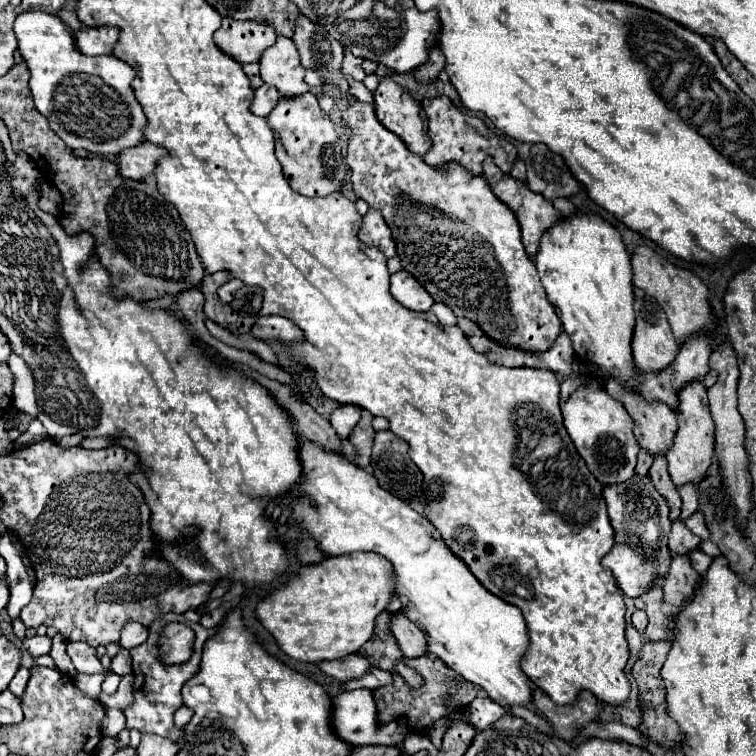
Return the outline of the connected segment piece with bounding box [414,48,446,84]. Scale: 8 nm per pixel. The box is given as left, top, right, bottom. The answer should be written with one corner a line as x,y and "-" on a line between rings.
432,48
430,50
430,60
422,68
418,68
414,72
414,78
418,82
424,82
424,84
434,82
438,78
438,74
444,70
444,64
446,64
446,58
444,58
442,50
440,48

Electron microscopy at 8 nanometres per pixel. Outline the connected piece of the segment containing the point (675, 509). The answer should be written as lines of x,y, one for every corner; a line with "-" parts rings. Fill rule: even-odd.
656,456
654,464
650,468
650,478
652,478
652,486
656,488
658,494
662,494
662,498
666,498
668,508
670,508
670,522
674,522
680,514
680,494
676,490
676,486
672,484
668,470
666,470
666,458
664,456

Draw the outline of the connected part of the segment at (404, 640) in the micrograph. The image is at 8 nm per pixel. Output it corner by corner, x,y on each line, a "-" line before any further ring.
396,612
390,620
390,632
394,634
400,650
406,658
416,658
426,652
426,636
420,632
402,612

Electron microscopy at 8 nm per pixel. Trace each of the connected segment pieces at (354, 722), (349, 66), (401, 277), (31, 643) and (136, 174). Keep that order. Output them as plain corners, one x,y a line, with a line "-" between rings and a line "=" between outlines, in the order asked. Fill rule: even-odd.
352,690
352,692
342,692
332,698
332,714
330,714
330,726
334,734
352,746
366,746
366,744
398,744
404,740
408,734
406,724
400,720
388,722
388,724
378,724
376,708
374,708
374,698
370,690
=
346,50
346,56
344,56
344,64
342,64
342,72
354,80
364,80
366,74
362,70
362,60
356,58
350,50
=
398,270
396,274
392,274
392,278
390,278
390,292
408,310
428,312
430,306
434,304
432,296
406,270
=
48,636
26,638
26,640
24,640
24,646
26,646
26,650
30,652
32,658
38,658
38,656
50,652
50,638
48,638
=
146,140
146,144
138,144
138,148
128,148
122,156
116,156
118,174
130,180
142,180
144,176
152,174
158,160
166,156
162,146
156,146

